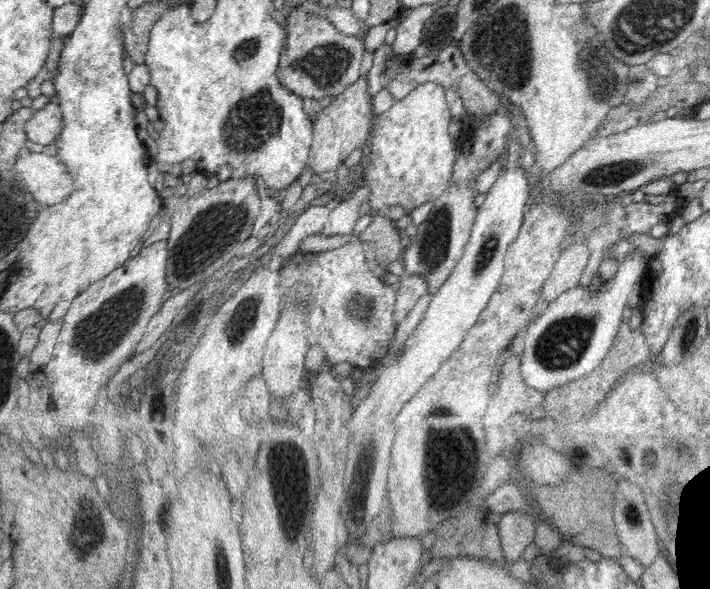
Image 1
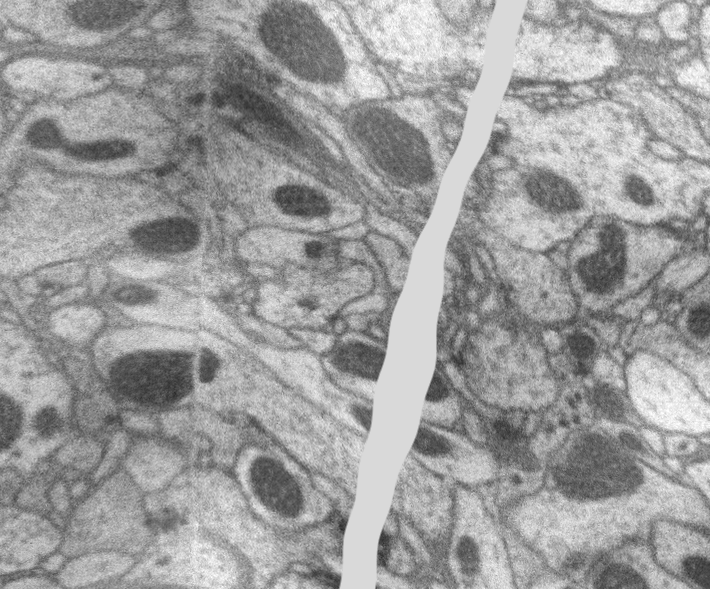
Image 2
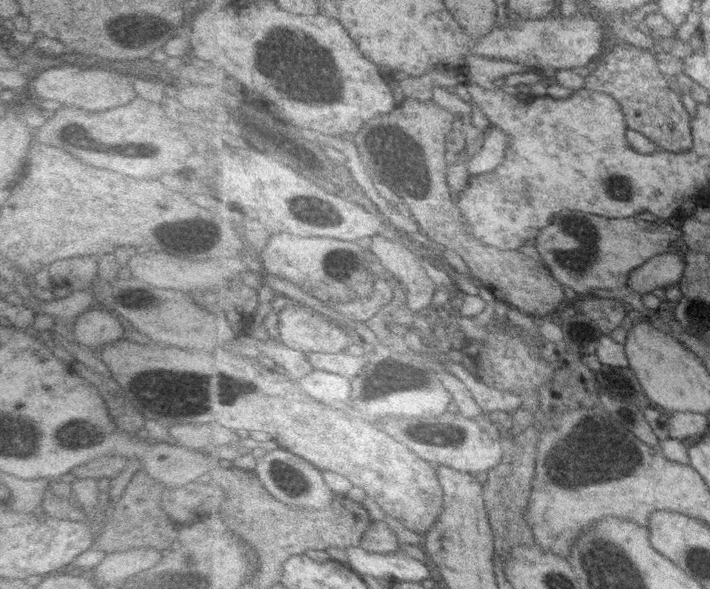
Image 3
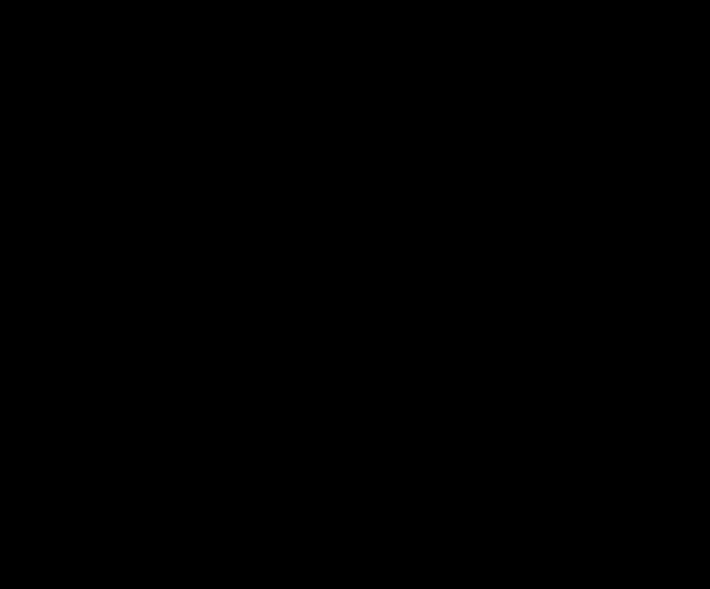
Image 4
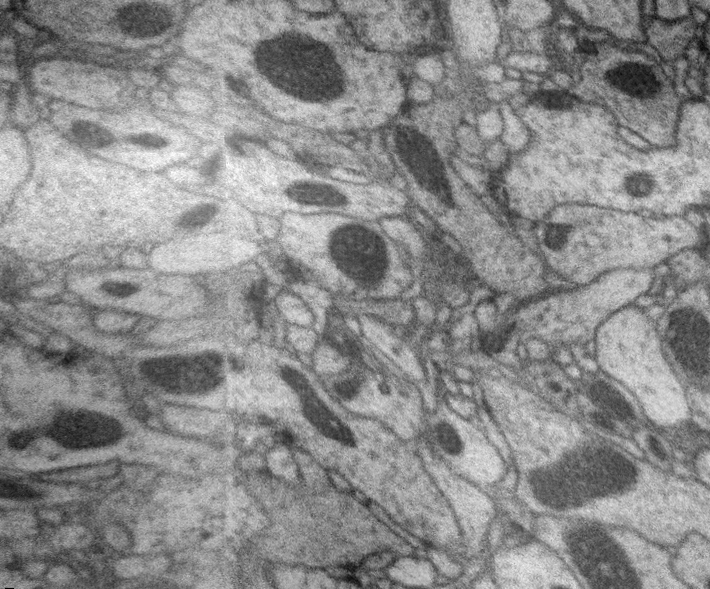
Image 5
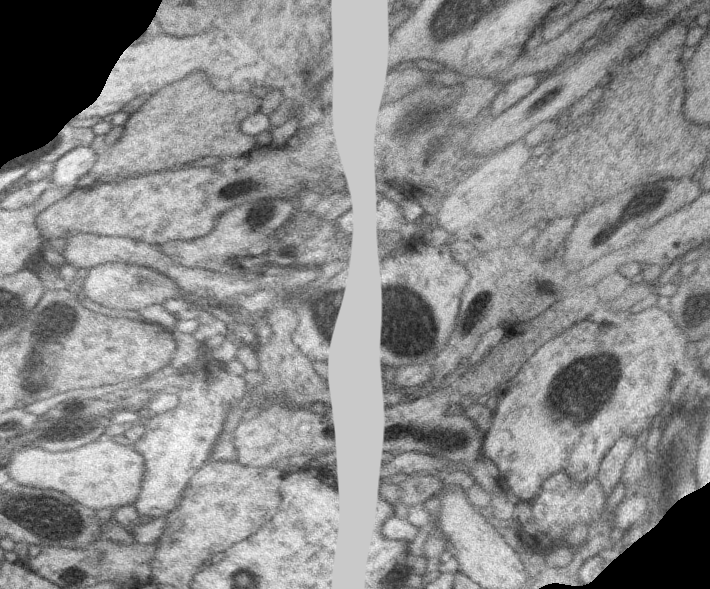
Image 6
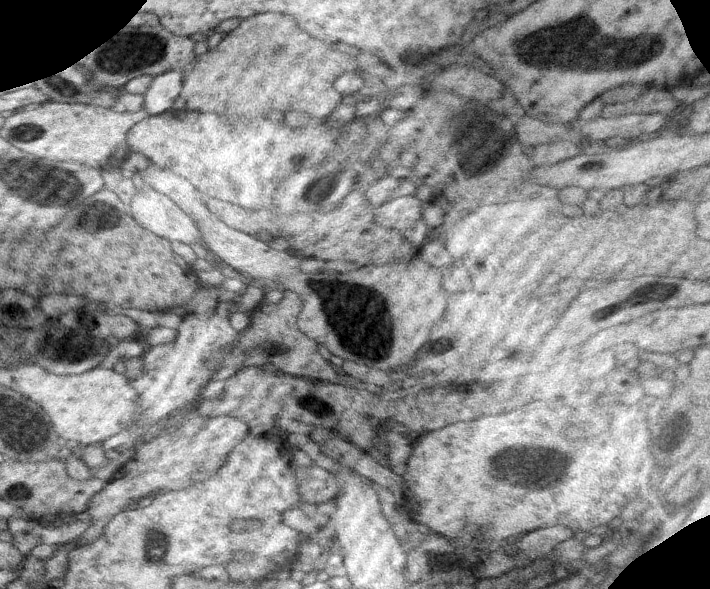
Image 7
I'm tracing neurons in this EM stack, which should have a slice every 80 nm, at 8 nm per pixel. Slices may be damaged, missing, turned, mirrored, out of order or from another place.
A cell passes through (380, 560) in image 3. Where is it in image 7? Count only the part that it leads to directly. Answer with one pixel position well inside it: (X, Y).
(160, 95)

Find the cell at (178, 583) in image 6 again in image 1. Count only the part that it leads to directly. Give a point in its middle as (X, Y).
(317, 61)

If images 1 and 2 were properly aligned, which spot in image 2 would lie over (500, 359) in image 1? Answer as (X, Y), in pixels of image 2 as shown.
(257, 421)

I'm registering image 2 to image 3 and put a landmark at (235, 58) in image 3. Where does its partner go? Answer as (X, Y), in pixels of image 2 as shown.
(231, 29)

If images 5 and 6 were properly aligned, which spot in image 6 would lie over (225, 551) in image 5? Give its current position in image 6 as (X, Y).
(234, 30)

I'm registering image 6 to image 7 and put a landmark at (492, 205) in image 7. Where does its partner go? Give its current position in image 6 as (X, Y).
(462, 179)

